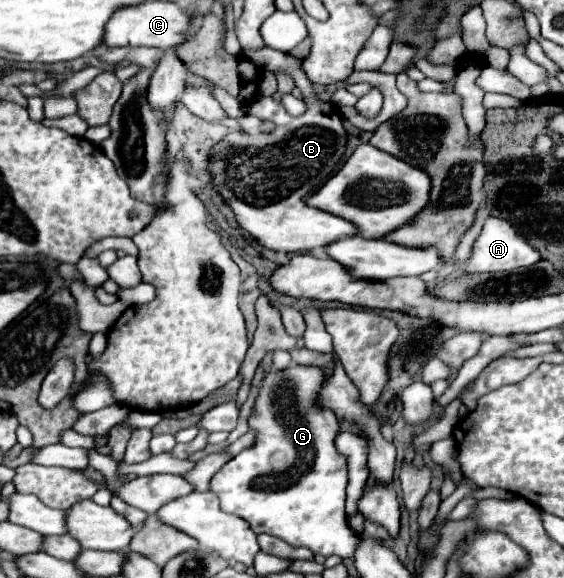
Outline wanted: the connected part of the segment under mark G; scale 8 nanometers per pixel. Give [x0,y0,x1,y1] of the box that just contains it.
[210,366,358,558]

